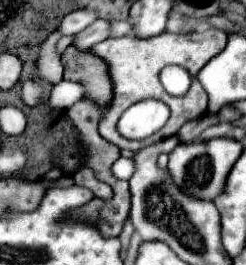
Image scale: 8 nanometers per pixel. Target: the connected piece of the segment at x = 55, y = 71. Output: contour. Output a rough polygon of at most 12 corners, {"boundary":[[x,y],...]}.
{"boundary":[[53,32],[39,50],[39,78],[57,84],[63,78],[57,42]]}

